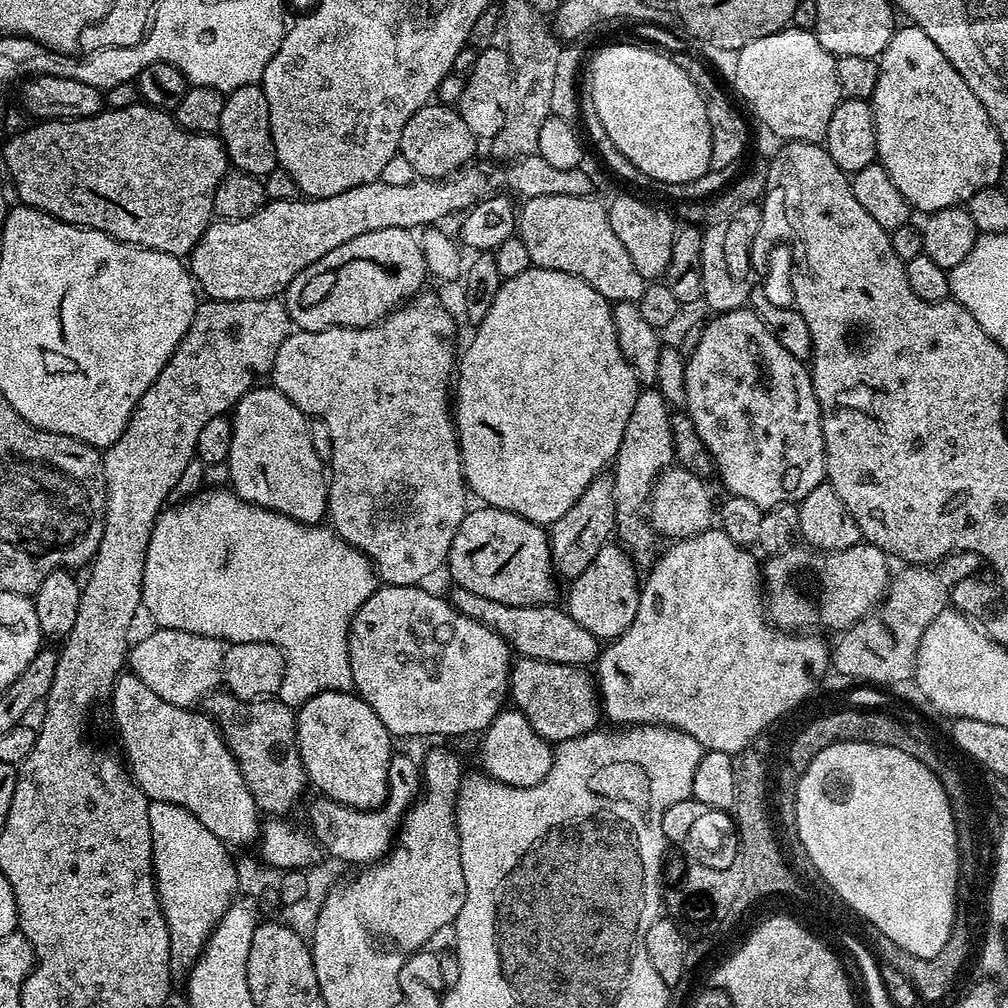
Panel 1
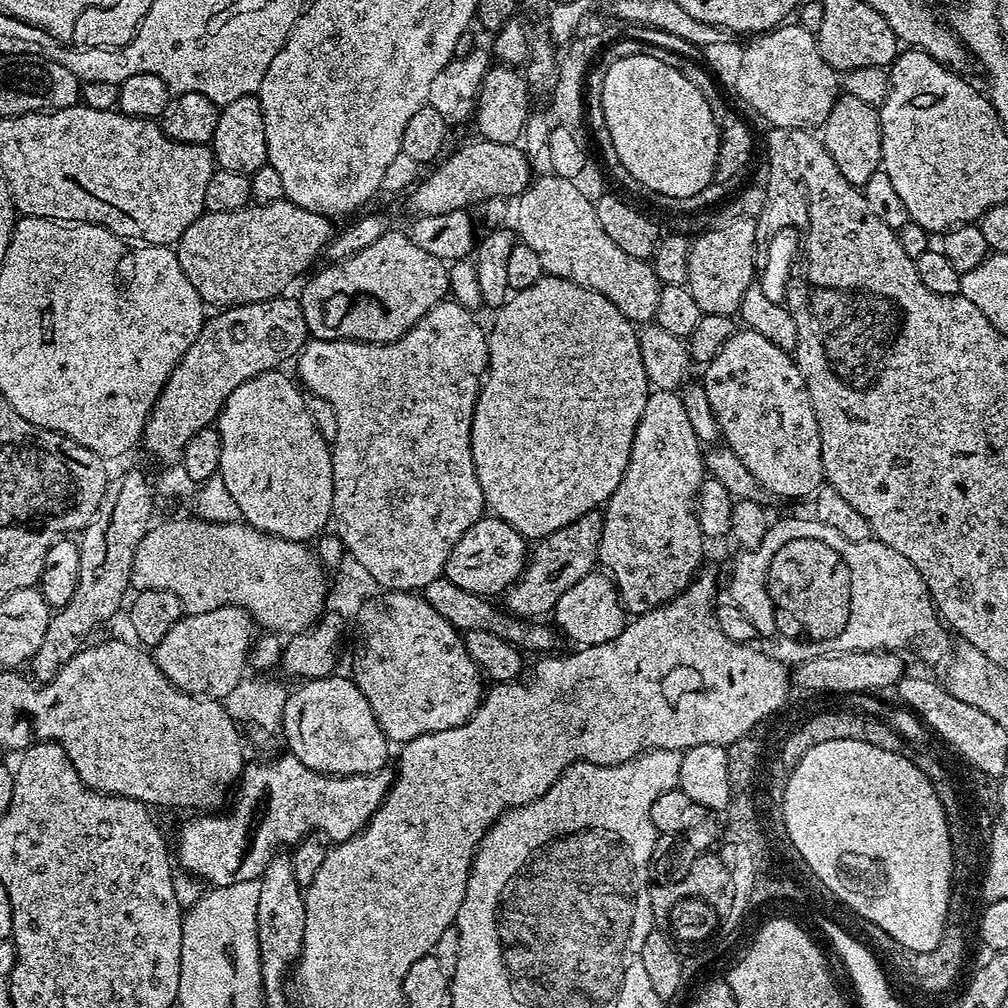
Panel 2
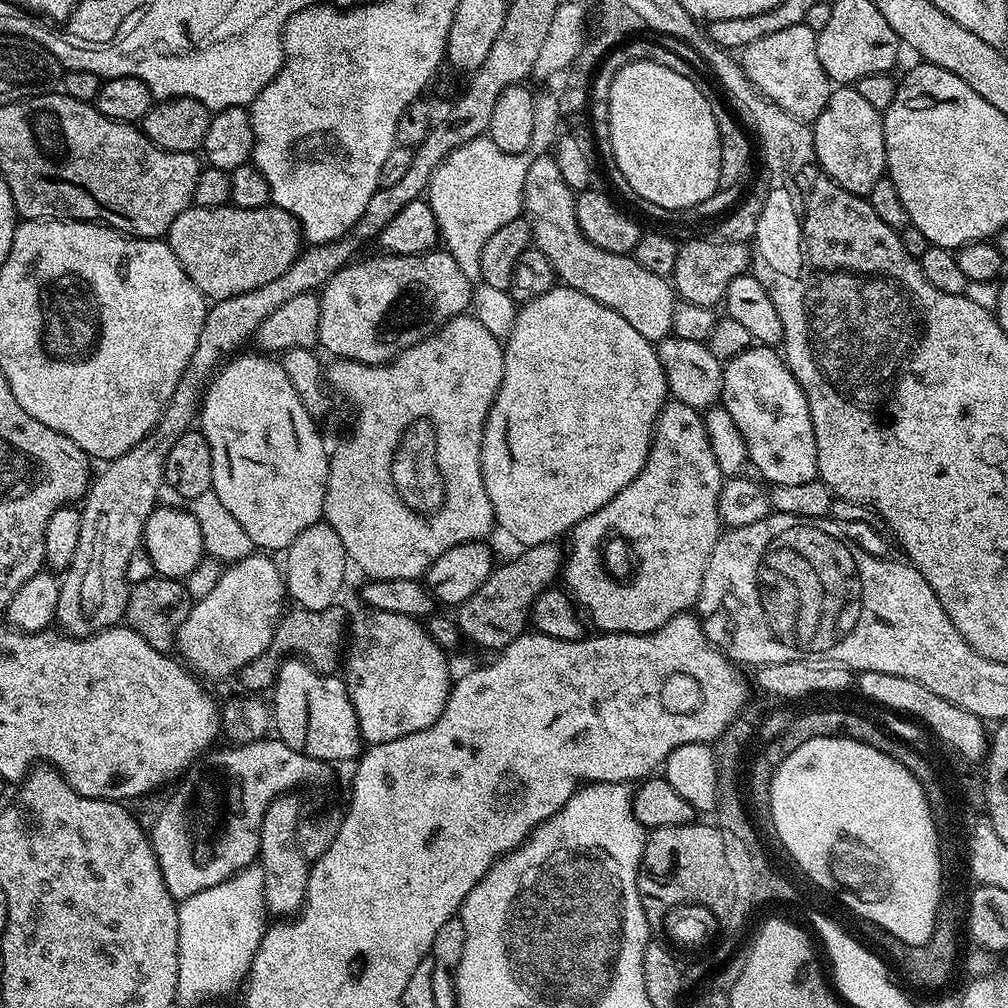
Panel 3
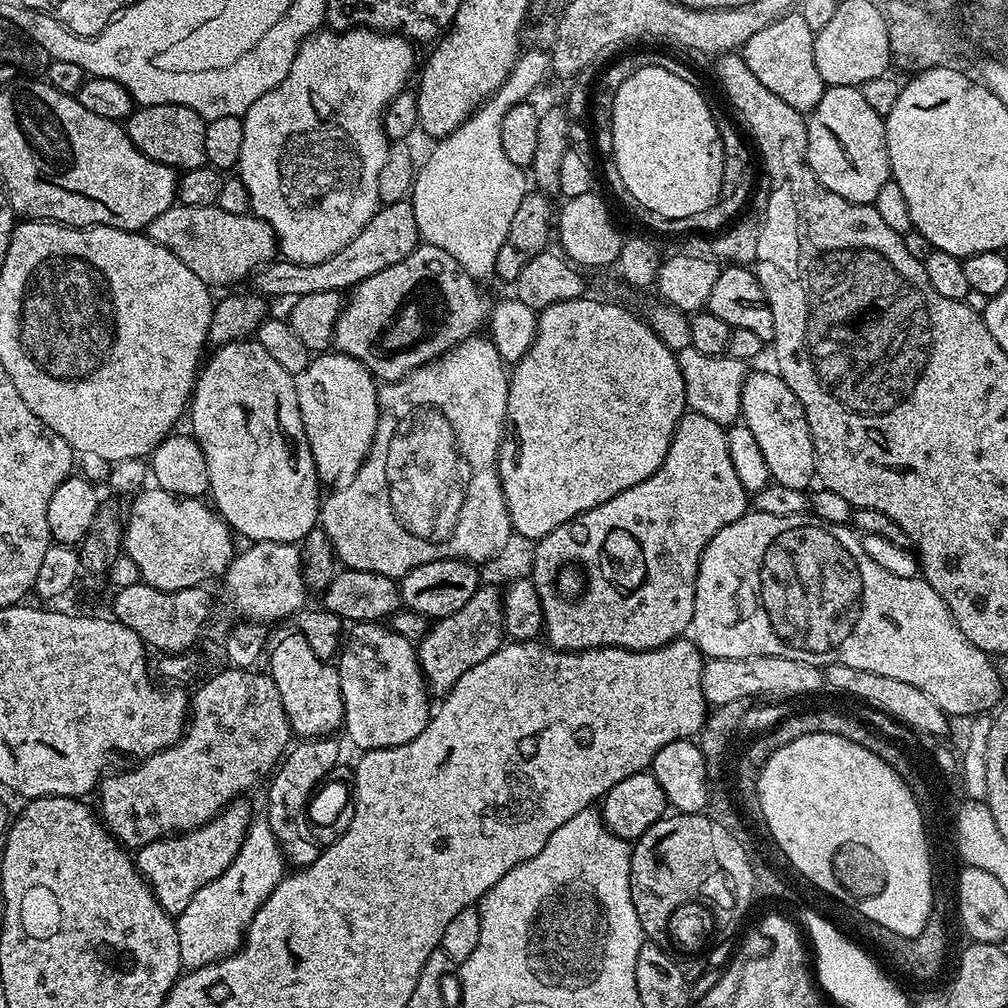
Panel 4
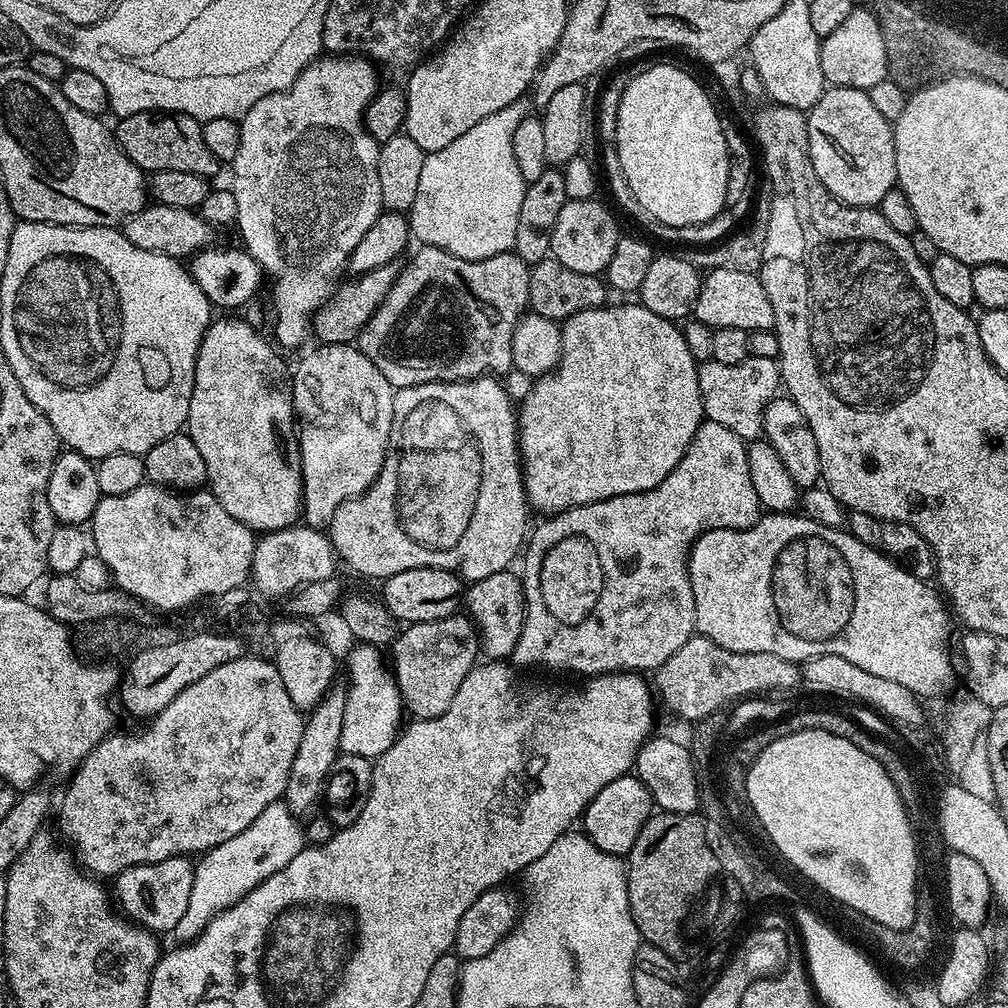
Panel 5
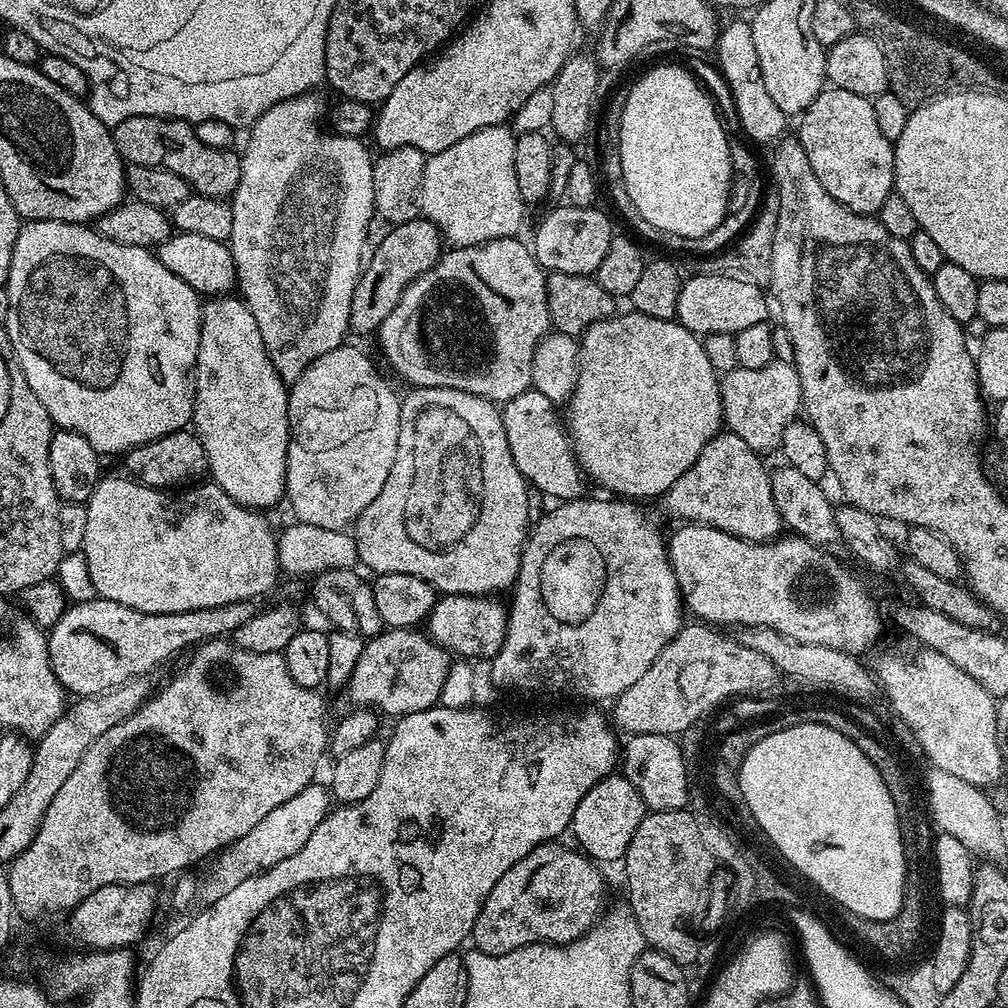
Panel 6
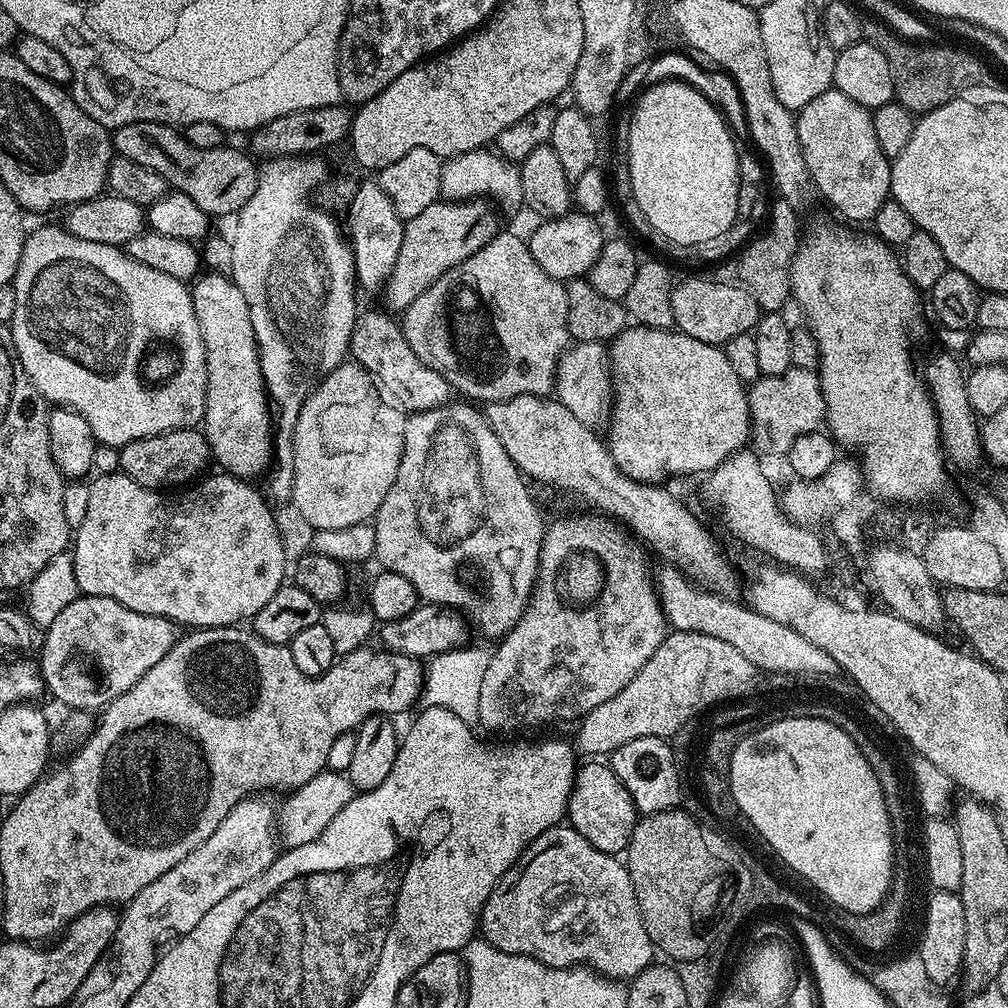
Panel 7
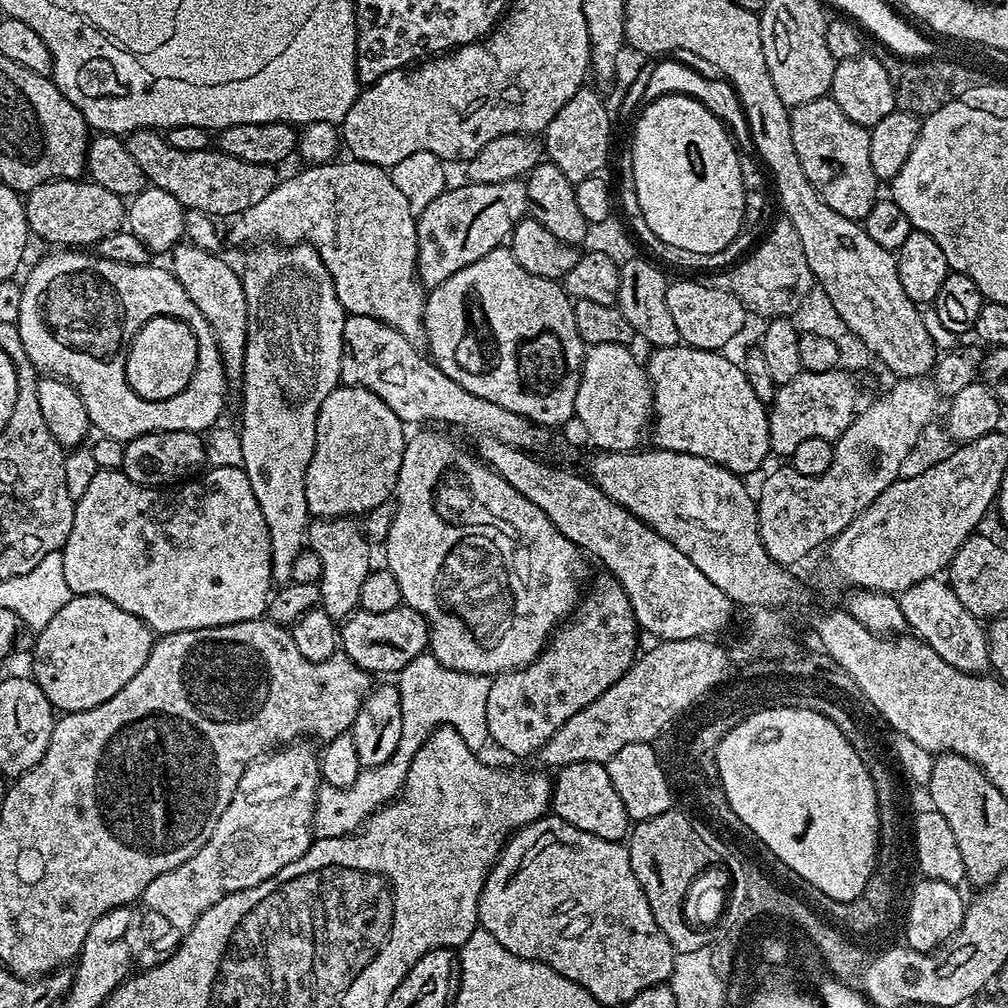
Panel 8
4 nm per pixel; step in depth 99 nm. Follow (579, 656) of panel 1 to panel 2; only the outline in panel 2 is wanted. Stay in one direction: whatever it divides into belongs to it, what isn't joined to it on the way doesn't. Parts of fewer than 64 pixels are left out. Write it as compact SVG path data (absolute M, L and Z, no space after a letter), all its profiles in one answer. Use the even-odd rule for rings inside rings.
M443 575L422 589L422 595L426 602L430 602L430 606L434 606L434 610L438 610L438 614L442 614L442 618L446 618L446 622L450 622L450 626L454 626L461 633L486 630L489 634L498 634L498 638L502 638L508 644L515 644L525 653L548 654L555 649L552 647L556 644L557 633L551 627L548 629L544 622L519 619L499 603L478 594L470 594L470 590L462 590L462 586L454 586L454 582L450 582Z

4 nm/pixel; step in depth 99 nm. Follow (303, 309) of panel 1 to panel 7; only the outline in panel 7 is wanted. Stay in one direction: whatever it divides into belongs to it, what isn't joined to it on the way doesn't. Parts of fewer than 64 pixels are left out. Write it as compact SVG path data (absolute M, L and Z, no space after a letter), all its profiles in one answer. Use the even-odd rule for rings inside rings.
M507 230L497 232L495 238L486 242L486 246L482 246L482 250L470 254L470 258L466 258L466 262L446 270L446 274L442 274L442 278L438 278L438 282L434 282L434 286L430 286L430 290L418 294L418 298L414 298L412 305L402 313L402 327L406 342L410 344L410 350L418 356L421 362L430 366L430 370L436 370L442 378L446 378L449 389L456 391L457 388L464 395L461 397L472 402L477 402L476 400L484 400L483 402L509 400L519 396L547 397L556 387L556 368L559 366L559 360L565 349L570 344L566 326L565 285L550 274L546 274L546 270L542 270L542 266L538 266L538 262L534 262L534 254L530 254L528 241L523 235L515 236L514 233L507 232Z

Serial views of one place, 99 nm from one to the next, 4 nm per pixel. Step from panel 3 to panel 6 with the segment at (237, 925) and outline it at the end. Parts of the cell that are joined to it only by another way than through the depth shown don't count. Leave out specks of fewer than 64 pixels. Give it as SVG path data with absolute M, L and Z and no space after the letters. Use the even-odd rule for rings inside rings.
M313 782L306 785L294 798L287 802L282 802L282 806L274 806L250 834L238 838L229 844L228 847L215 857L216 865L198 888L199 899L205 905L210 905L222 894L230 894L246 878L256 875L257 872L263 872L266 868L274 867L282 858L290 858L290 854L298 854L302 846L306 846L306 838L314 834L318 822L322 822L330 811L330 792L327 787L324 788L320 782Z

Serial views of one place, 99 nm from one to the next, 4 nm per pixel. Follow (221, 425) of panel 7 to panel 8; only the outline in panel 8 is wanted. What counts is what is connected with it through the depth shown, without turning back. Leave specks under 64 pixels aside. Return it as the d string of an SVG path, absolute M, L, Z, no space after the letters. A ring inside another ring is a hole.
M181 242L170 253L170 271L176 280L190 294L190 302L198 306L202 318L210 322L218 350L222 358L224 372L229 381L236 382L244 375L246 358L246 338L248 337L248 307L244 282L239 271L236 272L223 260L223 255L207 252L187 242Z

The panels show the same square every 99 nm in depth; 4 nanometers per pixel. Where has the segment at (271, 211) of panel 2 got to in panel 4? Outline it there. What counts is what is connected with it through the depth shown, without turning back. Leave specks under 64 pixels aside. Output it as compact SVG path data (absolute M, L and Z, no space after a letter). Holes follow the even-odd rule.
M177 202L148 224L146 235L170 250L182 266L194 270L200 281L209 286L247 281L257 268L272 263L278 252L274 230L265 220L251 214L230 214L215 204L186 206Z

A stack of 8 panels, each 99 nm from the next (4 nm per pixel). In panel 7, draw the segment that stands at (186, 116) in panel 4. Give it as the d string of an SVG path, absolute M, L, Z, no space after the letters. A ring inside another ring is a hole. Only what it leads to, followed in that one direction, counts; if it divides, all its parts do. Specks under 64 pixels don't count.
M130 122L111 133L115 155L130 158L154 174L162 174L166 182L175 191L186 194L196 205L206 210L209 218L216 216L235 217L254 198L258 186L258 164L247 151L239 152L236 148L225 146L214 150L202 150L190 146L179 127L158 122Z

